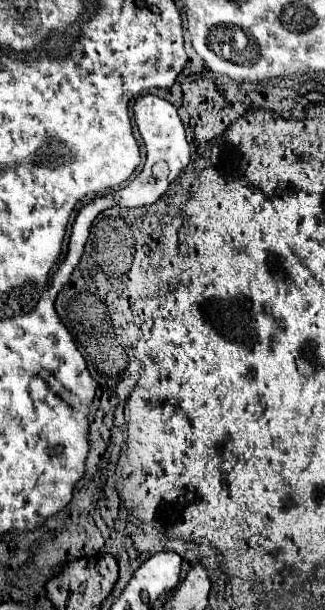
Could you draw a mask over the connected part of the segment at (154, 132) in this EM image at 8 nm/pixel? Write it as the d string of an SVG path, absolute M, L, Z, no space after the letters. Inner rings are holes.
M146 94L136 100L134 104L134 120L140 130L140 136L146 144L146 164L142 172L124 188L118 188L114 192L114 200L118 206L126 208L136 208L136 206L148 206L154 204L166 190L168 186L180 176L182 168L188 166L190 162L190 146L186 142L186 130L184 124L176 112L176 108L154 94Z

